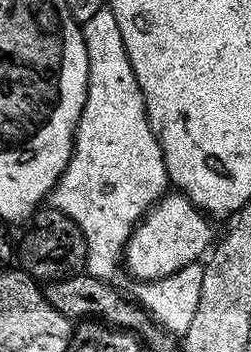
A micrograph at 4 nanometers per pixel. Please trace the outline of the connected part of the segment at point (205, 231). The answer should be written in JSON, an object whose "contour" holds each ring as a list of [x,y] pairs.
{"contour":[[[167,193],[160,198],[132,233],[125,256],[125,267],[131,270],[131,275],[136,281],[154,283],[156,280],[177,274],[185,267],[198,264],[202,255],[207,250],[210,252],[216,242],[215,231],[211,228],[212,220],[186,195],[174,194]]]}

